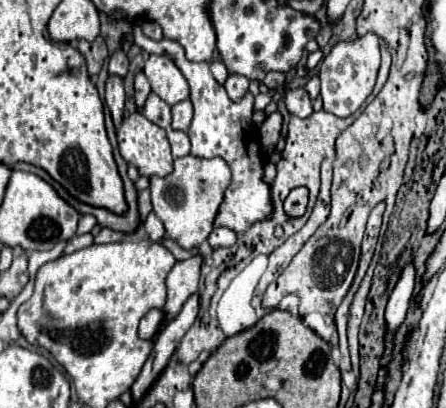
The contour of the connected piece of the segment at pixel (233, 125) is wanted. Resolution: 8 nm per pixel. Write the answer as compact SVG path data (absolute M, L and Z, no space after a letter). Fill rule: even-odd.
M133 25L133 41L147 53L155 55L167 55L175 61L183 77L187 79L191 87L191 103L193 103L193 123L189 127L189 139L191 139L191 155L195 157L221 157L231 169L231 185L227 187L223 201L219 205L217 217L213 221L213 227L227 227L235 233L243 233L253 223L265 219L271 215L271 201L269 201L269 185L261 181L263 175L263 157L259 151L251 151L251 147L257 145L255 127L251 123L253 115L253 97L251 93L245 95L239 103L233 103L227 97L227 91L223 85L215 81L215 77L209 71L209 63L195 63L185 57L183 47L173 39L161 39L153 41L141 33L139 25Z

